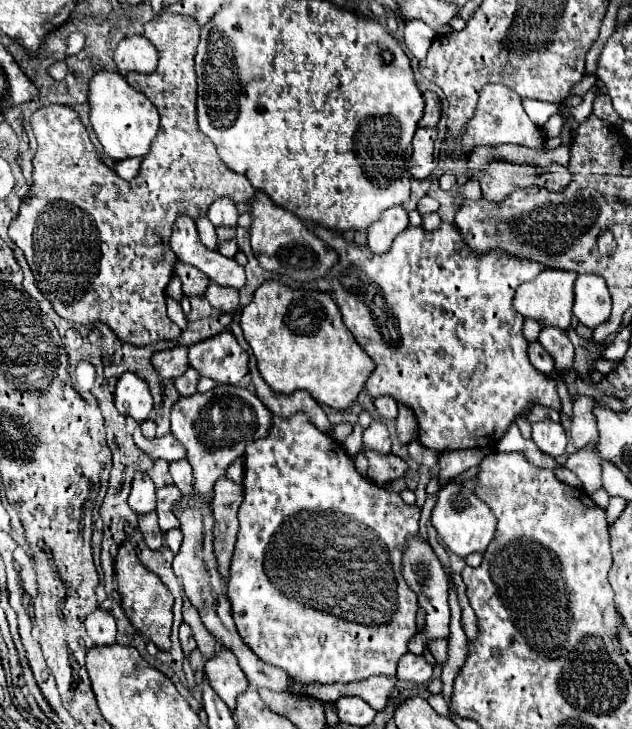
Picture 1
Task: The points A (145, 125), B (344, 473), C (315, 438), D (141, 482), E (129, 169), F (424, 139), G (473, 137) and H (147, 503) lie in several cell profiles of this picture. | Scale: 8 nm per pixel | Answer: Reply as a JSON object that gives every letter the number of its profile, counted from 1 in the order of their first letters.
{"A":1,"B":2,"C":2,"D":3,"E":4,"F":5,"G":6,"H":3}

